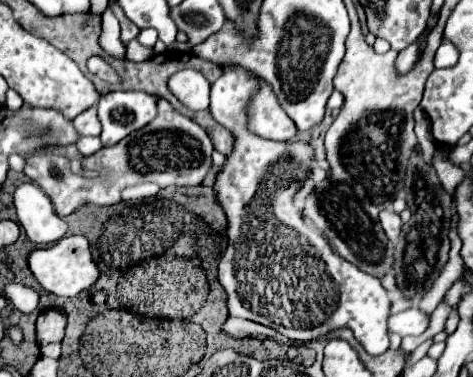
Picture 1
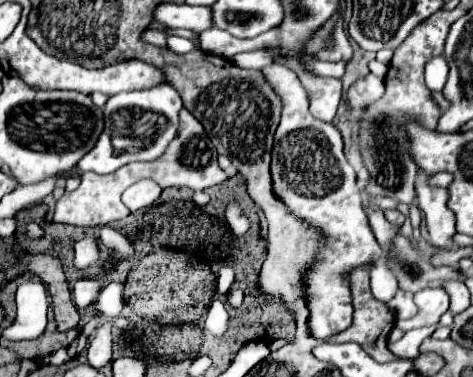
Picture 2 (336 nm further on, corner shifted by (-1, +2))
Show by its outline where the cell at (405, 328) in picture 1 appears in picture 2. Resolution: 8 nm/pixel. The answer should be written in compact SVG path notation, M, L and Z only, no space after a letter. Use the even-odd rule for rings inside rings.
M426 287L426 289L420 289L416 295L414 295L414 303L420 307L420 313L412 319L404 319L404 321L398 321L396 327L402 329L402 331L410 331L410 329L416 329L416 327L424 327L424 325L436 325L438 319L442 317L444 311L448 311L448 305L450 305L450 297L444 289L432 289L432 287Z

